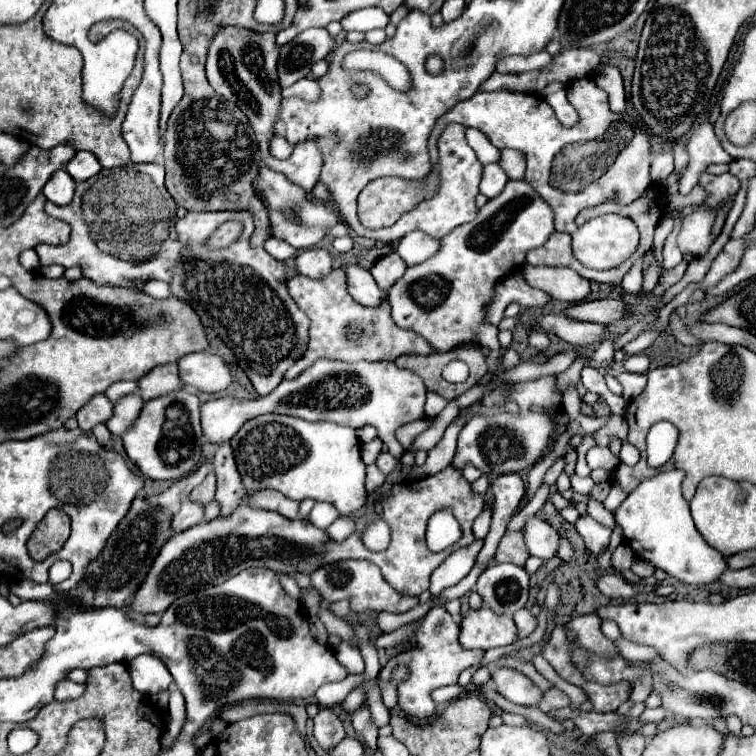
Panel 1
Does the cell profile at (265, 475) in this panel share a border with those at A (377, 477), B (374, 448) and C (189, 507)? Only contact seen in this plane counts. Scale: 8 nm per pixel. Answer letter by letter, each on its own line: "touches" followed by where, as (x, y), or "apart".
A: touches (364, 480)
B: touches (360, 456)
C: apart

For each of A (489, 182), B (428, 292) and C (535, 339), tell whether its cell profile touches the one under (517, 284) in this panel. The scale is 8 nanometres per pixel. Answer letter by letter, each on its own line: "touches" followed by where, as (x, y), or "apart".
A: apart
B: touches (494, 295)
C: apart

